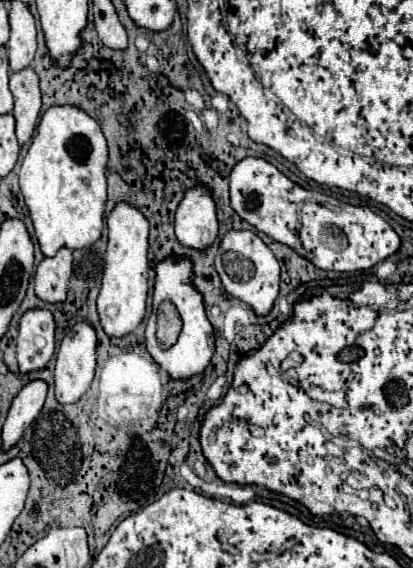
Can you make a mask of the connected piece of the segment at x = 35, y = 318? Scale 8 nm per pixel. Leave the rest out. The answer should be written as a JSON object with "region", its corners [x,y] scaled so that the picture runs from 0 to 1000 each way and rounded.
{"region":[[[111,544],[63,548],[48,562],[39,625],[48,657],[107,650],[131,625],[131,562]]]}

